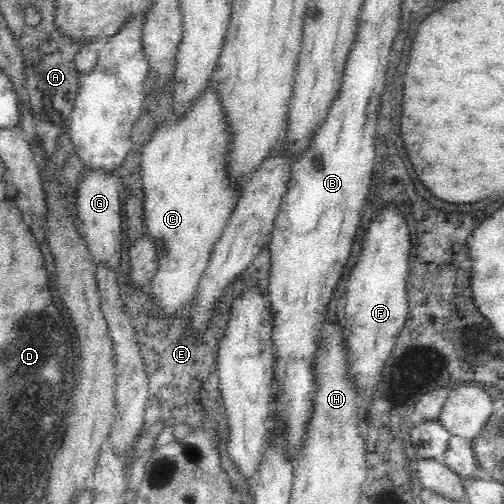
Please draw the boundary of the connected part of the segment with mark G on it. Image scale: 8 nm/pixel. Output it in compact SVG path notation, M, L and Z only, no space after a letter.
M86 170L84 172L84 178L78 186L76 204L77 211L79 212L79 218L84 224L84 231L82 237L86 241L88 250L93 256L93 259L97 264L103 264L110 270L116 270L116 272L122 272L122 244L124 244L124 232L122 232L122 200L120 198L124 196L118 191L116 186L117 176L115 174L98 173Z

